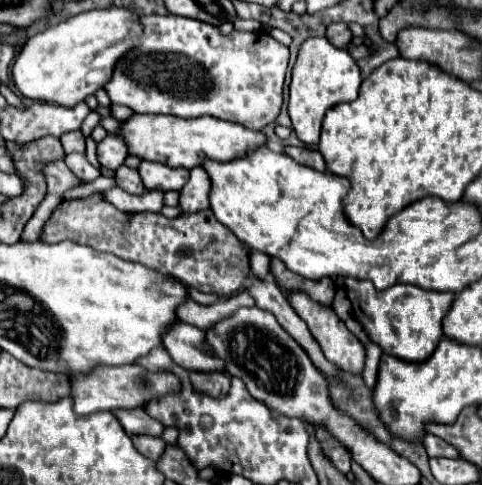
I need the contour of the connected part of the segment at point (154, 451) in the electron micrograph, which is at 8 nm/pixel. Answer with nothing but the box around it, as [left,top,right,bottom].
[133,437,165,461]

